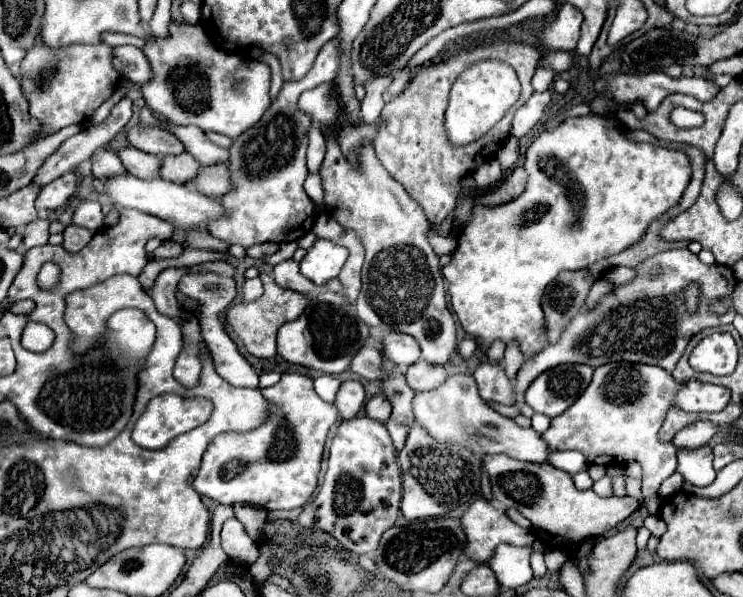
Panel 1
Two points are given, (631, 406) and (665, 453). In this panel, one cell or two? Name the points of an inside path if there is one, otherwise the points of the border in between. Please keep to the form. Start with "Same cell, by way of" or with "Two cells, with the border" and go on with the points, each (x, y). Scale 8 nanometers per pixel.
Same cell, by way of (662, 450)

